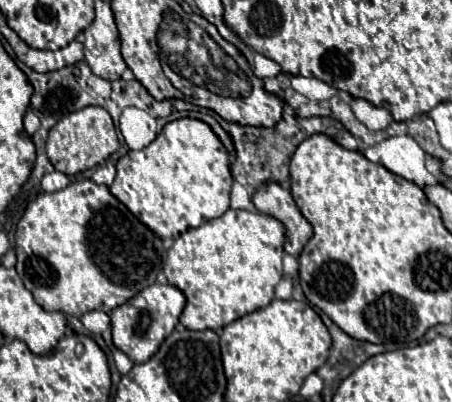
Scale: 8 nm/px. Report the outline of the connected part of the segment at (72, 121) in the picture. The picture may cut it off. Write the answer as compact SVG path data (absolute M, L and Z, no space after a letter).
M87 106L63 116L49 130L49 136L47 136L47 156L55 166L55 170L67 176L89 170L97 164L103 164L117 148L119 148L119 140L117 140L113 120L109 112L99 106Z

